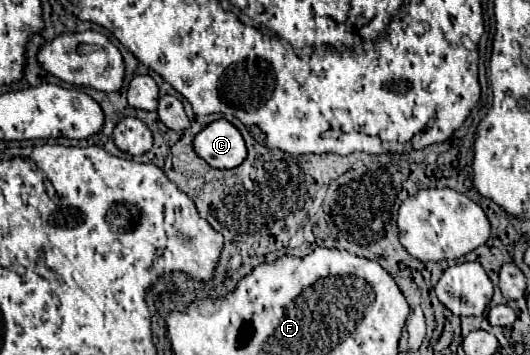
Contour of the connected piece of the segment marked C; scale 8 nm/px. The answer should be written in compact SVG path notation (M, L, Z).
M227 119L213 121L195 137L195 151L211 167L233 169L247 157L247 147L239 129Z

